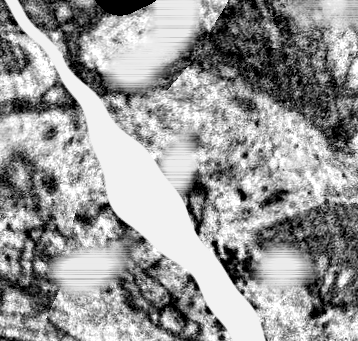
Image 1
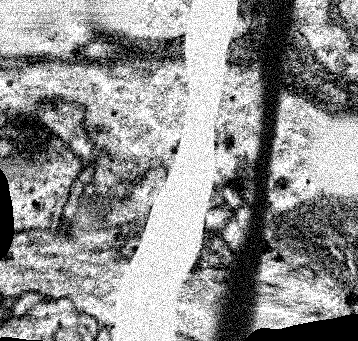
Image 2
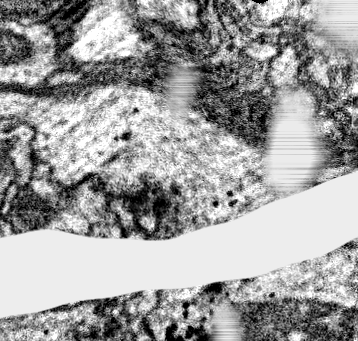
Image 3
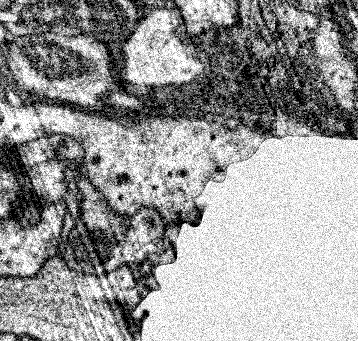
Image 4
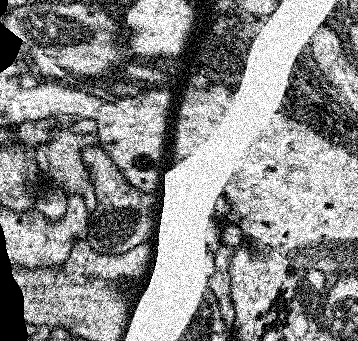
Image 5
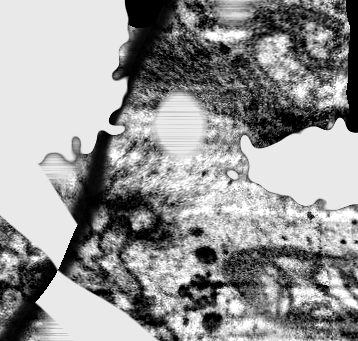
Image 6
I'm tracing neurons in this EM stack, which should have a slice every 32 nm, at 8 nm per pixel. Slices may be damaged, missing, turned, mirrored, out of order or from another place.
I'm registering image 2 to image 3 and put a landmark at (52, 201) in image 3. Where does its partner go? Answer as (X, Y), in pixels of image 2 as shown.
(118, 192)

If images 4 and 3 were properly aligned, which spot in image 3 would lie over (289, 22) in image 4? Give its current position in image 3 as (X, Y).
(254, 56)

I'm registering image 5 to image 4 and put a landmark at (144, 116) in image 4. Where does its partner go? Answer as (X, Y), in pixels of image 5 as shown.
(142, 83)

